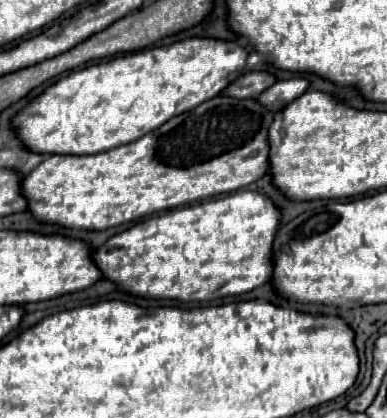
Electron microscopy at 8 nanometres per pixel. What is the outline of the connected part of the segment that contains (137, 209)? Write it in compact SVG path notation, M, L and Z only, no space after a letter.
M214 97L192 111L166 121L162 127L126 147L88 157L50 155L20 183L20 191L26 195L26 211L32 219L44 225L60 225L78 231L104 231L158 211L186 207L194 201L238 191L260 179L268 169L268 127L272 117L274 113L256 103L256 99Z

